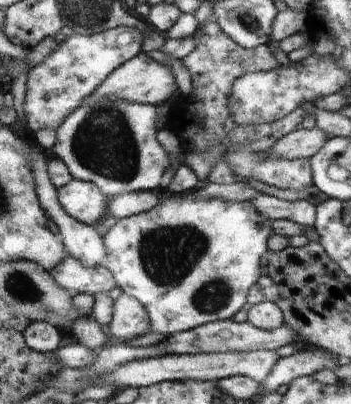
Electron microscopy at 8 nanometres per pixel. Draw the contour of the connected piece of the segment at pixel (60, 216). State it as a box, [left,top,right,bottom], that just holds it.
[32,150,108,267]

